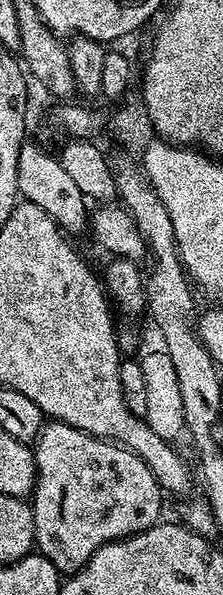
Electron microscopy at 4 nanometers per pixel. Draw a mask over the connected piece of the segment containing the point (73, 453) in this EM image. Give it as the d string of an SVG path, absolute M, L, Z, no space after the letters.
M47 422L43 425L43 430L39 434L39 439L34 441L33 449L36 460L36 482L33 491L33 526L35 527L35 548L38 555L49 558L49 562L53 562L53 566L60 574L74 574L79 572L89 562L89 558L93 558L93 554L97 554L97 550L101 546L111 544L115 540L123 540L127 536L132 536L138 532L144 532L160 523L163 512L163 498L165 492L159 486L159 479L153 474L153 470L149 470L149 466L145 466L145 462L137 454L133 454L122 444L116 444L109 440L100 440L98 436L90 436L88 432L77 430L68 424L60 424L58 422Z

